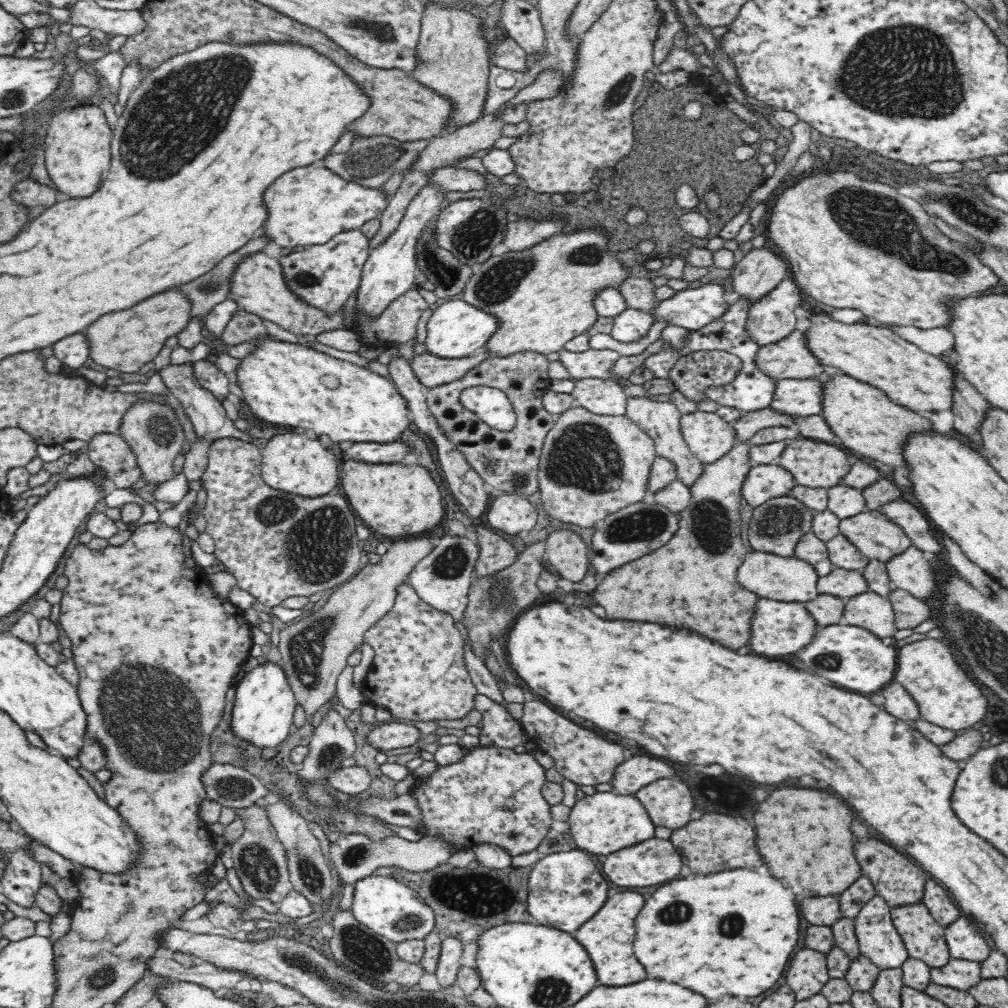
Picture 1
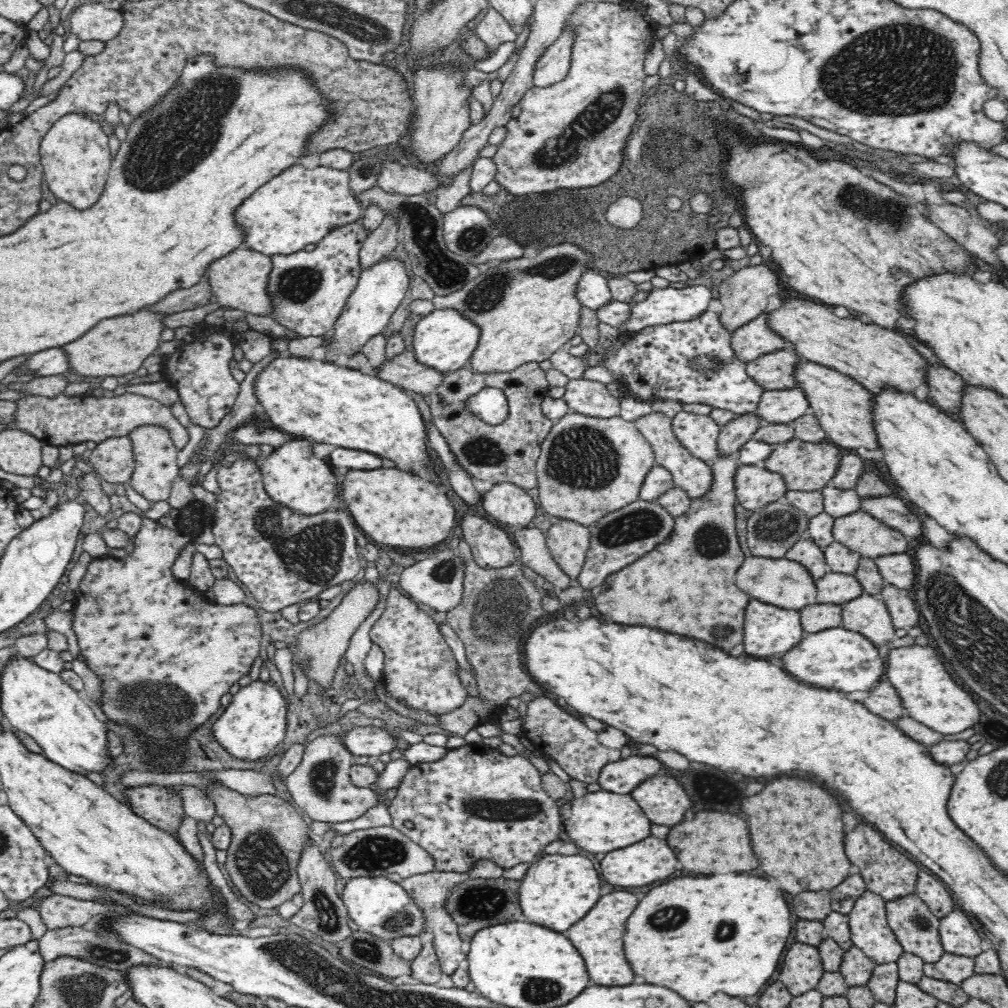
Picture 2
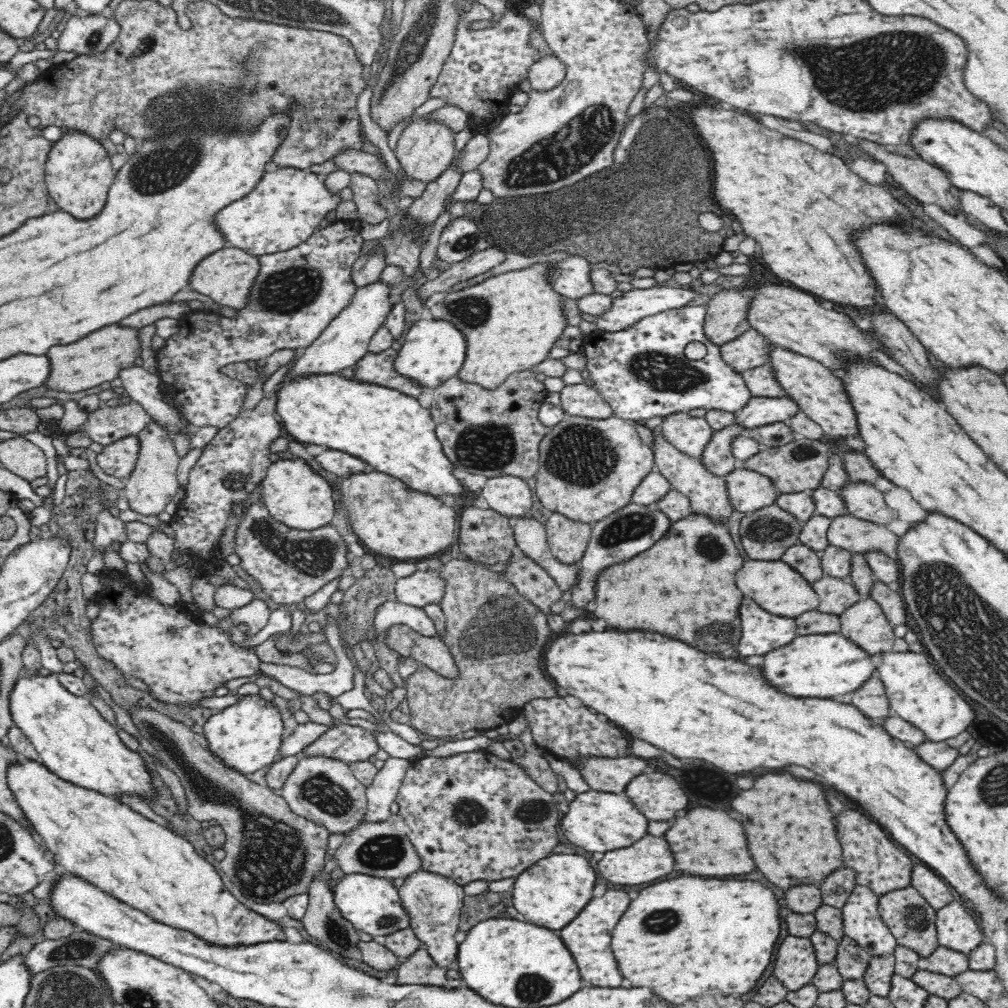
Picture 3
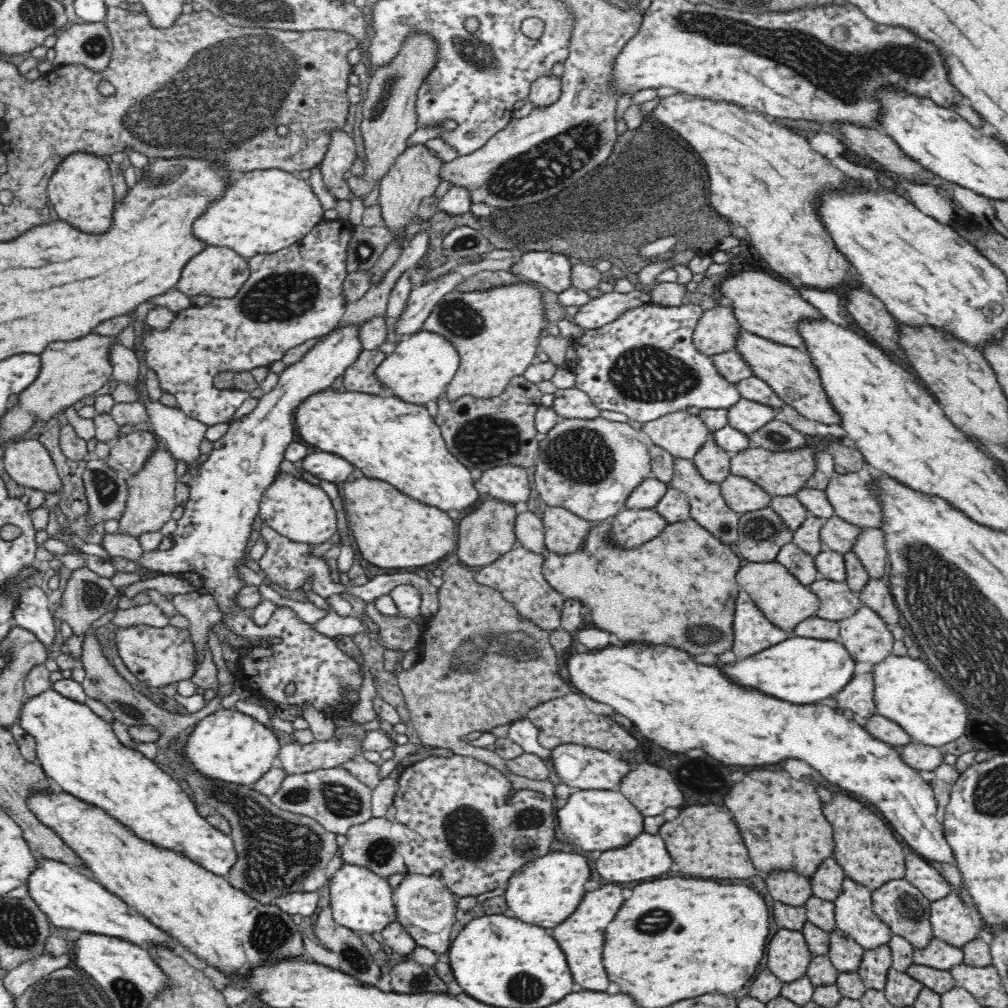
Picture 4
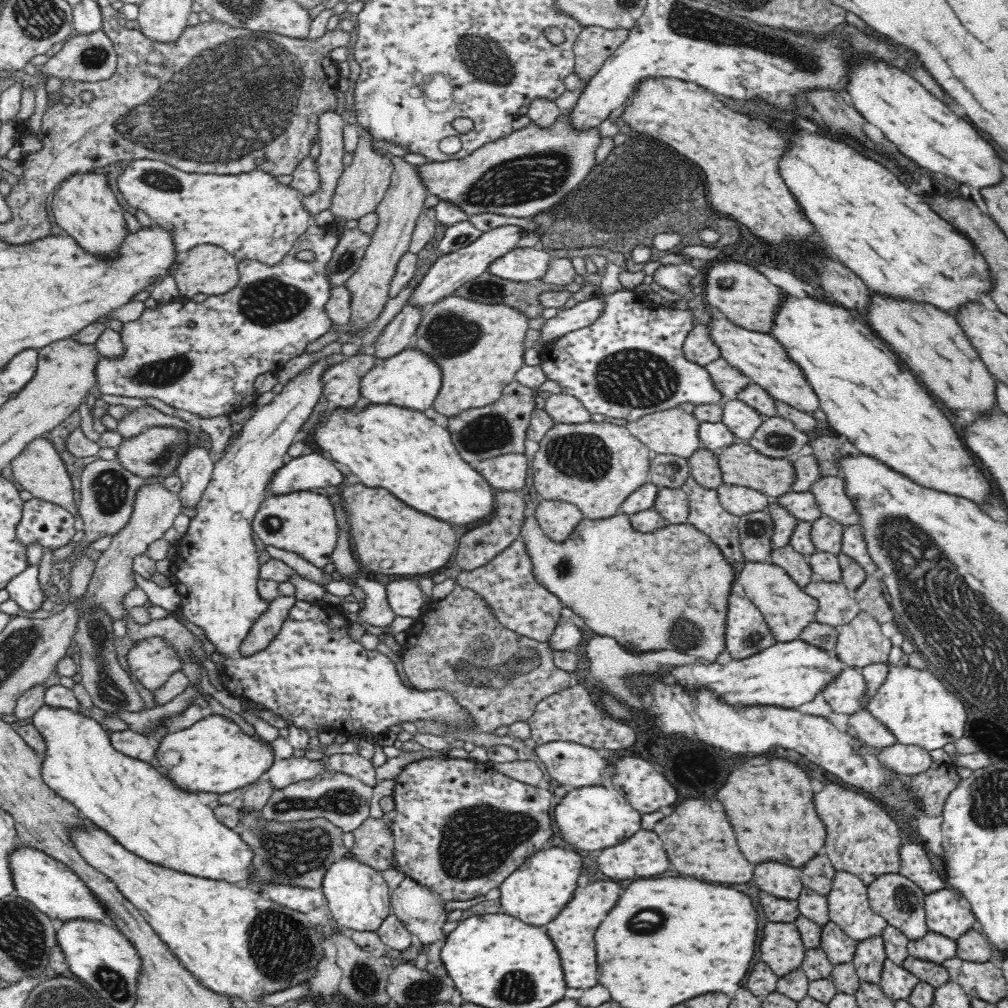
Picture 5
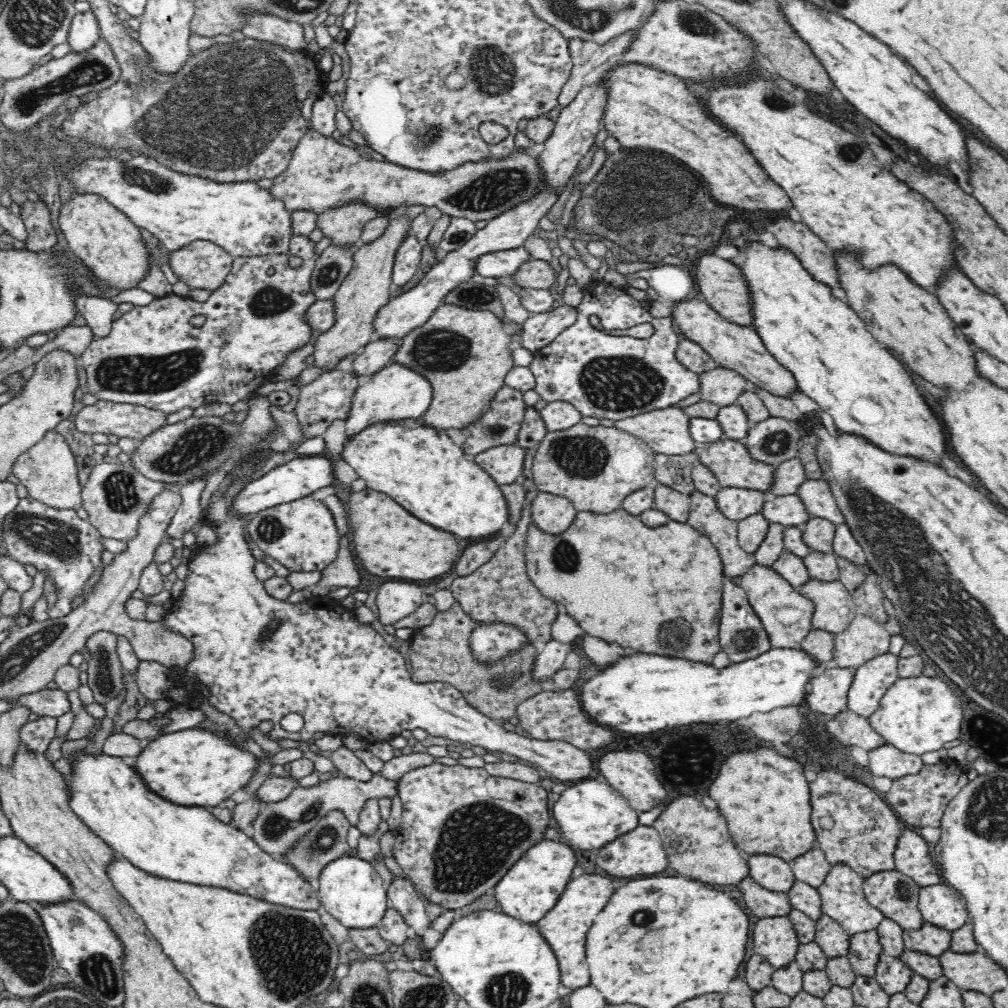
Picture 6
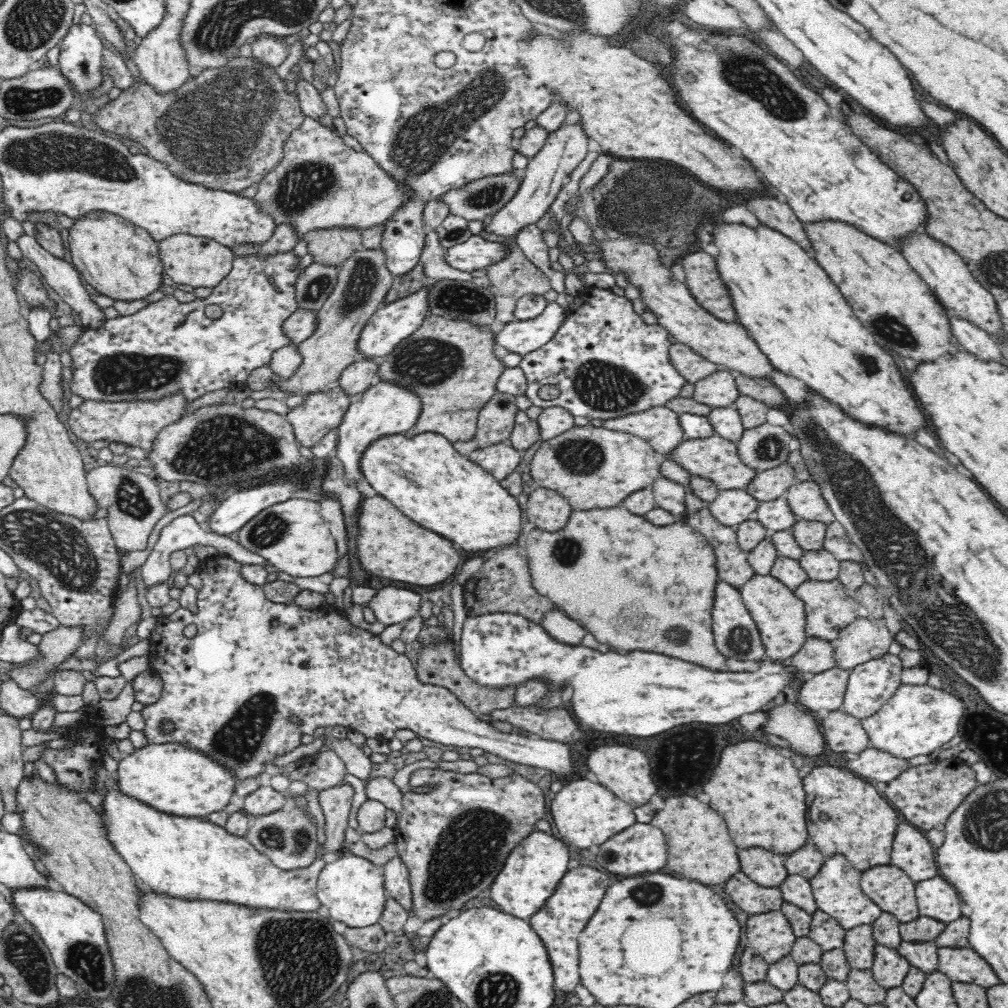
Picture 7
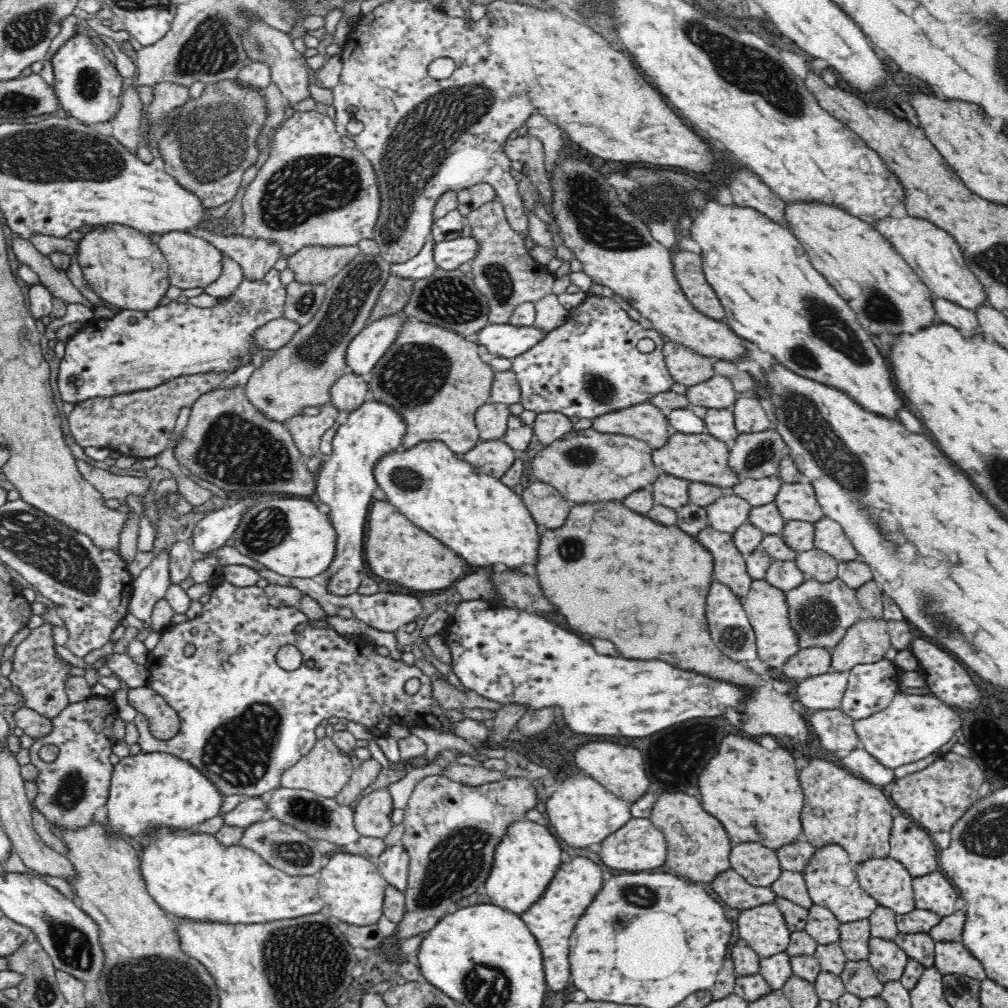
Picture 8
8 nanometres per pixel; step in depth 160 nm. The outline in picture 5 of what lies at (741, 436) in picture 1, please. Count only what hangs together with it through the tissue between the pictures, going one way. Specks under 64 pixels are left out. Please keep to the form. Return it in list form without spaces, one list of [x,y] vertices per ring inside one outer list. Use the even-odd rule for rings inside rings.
[[[700,448],[687,459],[691,475],[700,486],[717,489],[725,482],[721,476],[721,468],[717,455],[708,448]]]

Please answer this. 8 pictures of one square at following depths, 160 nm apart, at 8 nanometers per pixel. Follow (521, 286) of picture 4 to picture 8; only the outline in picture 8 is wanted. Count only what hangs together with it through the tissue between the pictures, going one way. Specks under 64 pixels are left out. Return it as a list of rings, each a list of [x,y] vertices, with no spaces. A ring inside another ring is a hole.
[[[406,320],[401,324],[392,344],[366,378],[368,399],[393,408],[406,425],[401,450],[410,450],[420,443],[436,440],[446,444],[454,454],[466,454],[478,444],[480,435],[475,414],[478,408],[490,402],[495,373],[478,355],[478,347],[476,342],[467,341],[459,334],[433,324],[416,320]]]

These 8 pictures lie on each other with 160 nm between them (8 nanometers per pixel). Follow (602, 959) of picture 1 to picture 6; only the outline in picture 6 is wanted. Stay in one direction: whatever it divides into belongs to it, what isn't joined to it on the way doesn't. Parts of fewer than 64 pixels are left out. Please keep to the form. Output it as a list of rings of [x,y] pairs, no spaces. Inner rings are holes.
[[[584,874],[580,878],[570,880],[566,886],[566,892],[560,896],[554,908],[538,921],[538,928],[542,936],[552,946],[562,972],[562,986],[566,988],[582,988],[590,984],[590,970],[586,968],[586,932],[590,930],[590,924],[594,922],[596,914],[608,904],[610,896],[614,894],[614,886],[608,878],[598,874]]]

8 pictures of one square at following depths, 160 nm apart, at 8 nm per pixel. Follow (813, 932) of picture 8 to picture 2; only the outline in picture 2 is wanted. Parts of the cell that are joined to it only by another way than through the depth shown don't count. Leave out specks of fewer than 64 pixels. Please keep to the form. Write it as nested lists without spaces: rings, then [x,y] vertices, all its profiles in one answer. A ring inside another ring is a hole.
[[[853,946],[845,951],[839,971],[849,987],[867,986],[875,965],[863,950]]]

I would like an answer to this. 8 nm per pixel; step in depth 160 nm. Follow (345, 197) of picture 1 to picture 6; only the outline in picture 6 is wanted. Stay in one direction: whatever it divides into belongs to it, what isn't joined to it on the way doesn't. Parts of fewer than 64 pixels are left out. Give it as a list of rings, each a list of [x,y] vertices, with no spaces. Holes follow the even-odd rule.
[[[60,142],[60,146],[54,146],[54,152],[50,150],[50,154],[58,156],[56,162],[60,164],[60,170],[68,174],[68,180],[76,186],[76,192],[94,192],[94,195],[107,199],[108,203],[122,211],[136,227],[142,226],[160,239],[170,253],[199,239],[216,243],[233,257],[281,255],[288,251],[289,242],[294,236],[291,211],[287,210],[282,200],[271,195],[268,189],[260,187],[257,180],[219,183],[201,176],[175,172],[145,155],[124,162],[124,166],[120,164],[120,160],[114,158],[80,160],[76,146],[70,142]]]

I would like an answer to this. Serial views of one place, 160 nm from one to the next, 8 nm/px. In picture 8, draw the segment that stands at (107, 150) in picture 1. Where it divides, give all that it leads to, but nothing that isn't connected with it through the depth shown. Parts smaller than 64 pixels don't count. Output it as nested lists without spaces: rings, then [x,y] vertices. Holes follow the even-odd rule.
[[[123,225],[96,227],[78,242],[78,269],[87,286],[104,302],[120,308],[150,312],[160,306],[170,288],[166,257],[149,235]]]

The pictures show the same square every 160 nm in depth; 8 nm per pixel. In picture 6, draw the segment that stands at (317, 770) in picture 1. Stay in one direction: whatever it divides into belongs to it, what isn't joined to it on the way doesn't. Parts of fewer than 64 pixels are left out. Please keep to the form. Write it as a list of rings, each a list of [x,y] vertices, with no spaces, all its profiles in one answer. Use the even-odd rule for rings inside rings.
[[[374,773],[373,777],[366,782],[344,776],[342,778],[332,777],[308,787],[298,786],[284,800],[266,802],[262,806],[260,814],[252,822],[253,839],[258,843],[260,849],[268,855],[278,857],[292,848],[308,830],[312,830],[318,821],[329,812],[340,811],[344,813],[350,826],[356,827],[367,800],[394,798],[396,795],[397,781],[388,780],[380,773]]]

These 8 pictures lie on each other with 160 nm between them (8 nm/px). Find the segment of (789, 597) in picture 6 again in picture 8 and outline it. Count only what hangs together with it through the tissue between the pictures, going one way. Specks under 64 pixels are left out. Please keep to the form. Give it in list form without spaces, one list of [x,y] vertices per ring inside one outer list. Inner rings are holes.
[[[766,580],[753,581],[750,593],[746,599],[741,600],[742,607],[747,612],[751,627],[755,633],[757,657],[770,668],[780,668],[790,660],[801,648],[798,646],[798,639],[788,622],[788,605],[786,596],[782,591],[766,583]]]

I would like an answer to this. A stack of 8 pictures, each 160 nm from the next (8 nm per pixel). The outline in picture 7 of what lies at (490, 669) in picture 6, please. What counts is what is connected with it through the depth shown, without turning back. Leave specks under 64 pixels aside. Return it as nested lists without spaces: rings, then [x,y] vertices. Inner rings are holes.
[[[452,640],[441,641],[440,644],[426,644],[418,654],[418,664],[416,666],[418,679],[424,684],[431,684],[446,688],[457,698],[467,710],[476,715],[490,714],[492,710],[504,710],[511,708],[514,704],[513,698],[515,688],[506,688],[506,690],[494,691],[490,688],[480,687],[473,680],[463,674],[459,665],[459,656],[455,656]]]

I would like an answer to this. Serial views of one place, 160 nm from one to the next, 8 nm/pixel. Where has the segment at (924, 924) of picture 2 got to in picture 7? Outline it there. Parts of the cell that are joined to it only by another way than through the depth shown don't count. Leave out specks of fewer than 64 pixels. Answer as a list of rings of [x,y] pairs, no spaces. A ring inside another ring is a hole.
[[[878,865],[860,873],[860,886],[884,912],[894,914],[900,922],[919,915],[915,882],[896,865]]]

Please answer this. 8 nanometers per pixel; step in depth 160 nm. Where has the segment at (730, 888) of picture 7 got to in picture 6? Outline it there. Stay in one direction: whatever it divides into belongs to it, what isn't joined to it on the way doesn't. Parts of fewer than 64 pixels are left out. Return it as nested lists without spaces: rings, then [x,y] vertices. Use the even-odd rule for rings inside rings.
[[[752,877],[742,880],[738,886],[744,894],[746,906],[760,919],[788,917],[789,912],[793,909],[789,893],[772,892],[770,889],[760,886]]]

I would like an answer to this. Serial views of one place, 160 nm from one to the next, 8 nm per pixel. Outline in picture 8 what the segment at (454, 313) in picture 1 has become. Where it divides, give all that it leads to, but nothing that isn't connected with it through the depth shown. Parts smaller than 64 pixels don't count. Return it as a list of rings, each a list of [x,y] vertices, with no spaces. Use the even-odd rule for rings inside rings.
[[[368,399],[351,412],[347,422],[340,425],[332,441],[332,453],[324,458],[315,483],[319,502],[330,506],[330,522],[338,532],[336,554],[327,568],[332,574],[324,584],[326,592],[334,596],[357,594],[364,578],[364,532],[368,522],[370,504],[374,502],[374,492],[378,490],[377,464],[386,455],[401,450],[401,440],[406,425],[397,412],[379,402]]]

